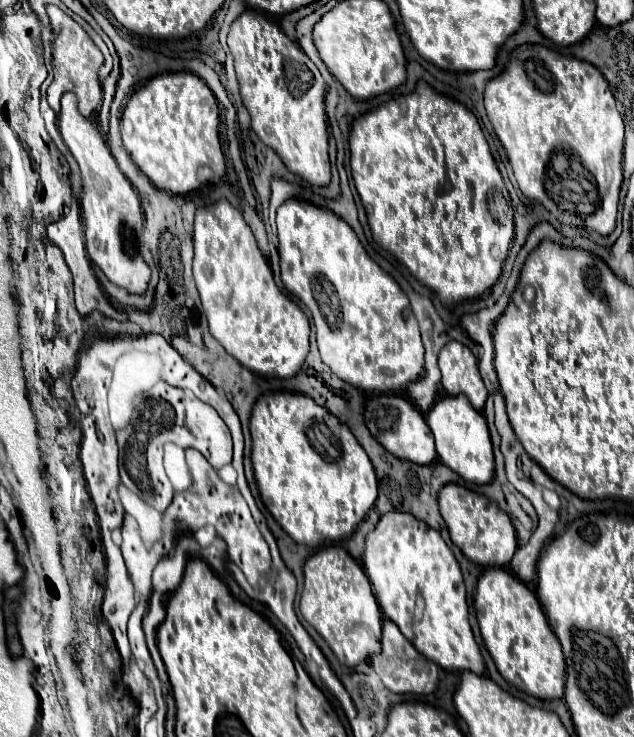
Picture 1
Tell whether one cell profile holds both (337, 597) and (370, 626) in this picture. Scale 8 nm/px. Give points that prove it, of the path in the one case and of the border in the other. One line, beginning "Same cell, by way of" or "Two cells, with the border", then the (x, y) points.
Same cell, by way of (363, 600)

